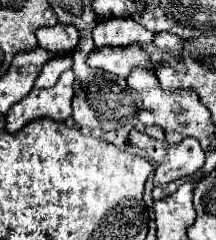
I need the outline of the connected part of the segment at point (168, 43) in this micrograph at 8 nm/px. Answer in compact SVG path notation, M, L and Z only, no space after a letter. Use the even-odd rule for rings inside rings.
M157 33L155 35L155 41L153 41L155 45L159 45L161 49L181 49L181 39L179 37L175 37L175 35L171 35L171 33Z

